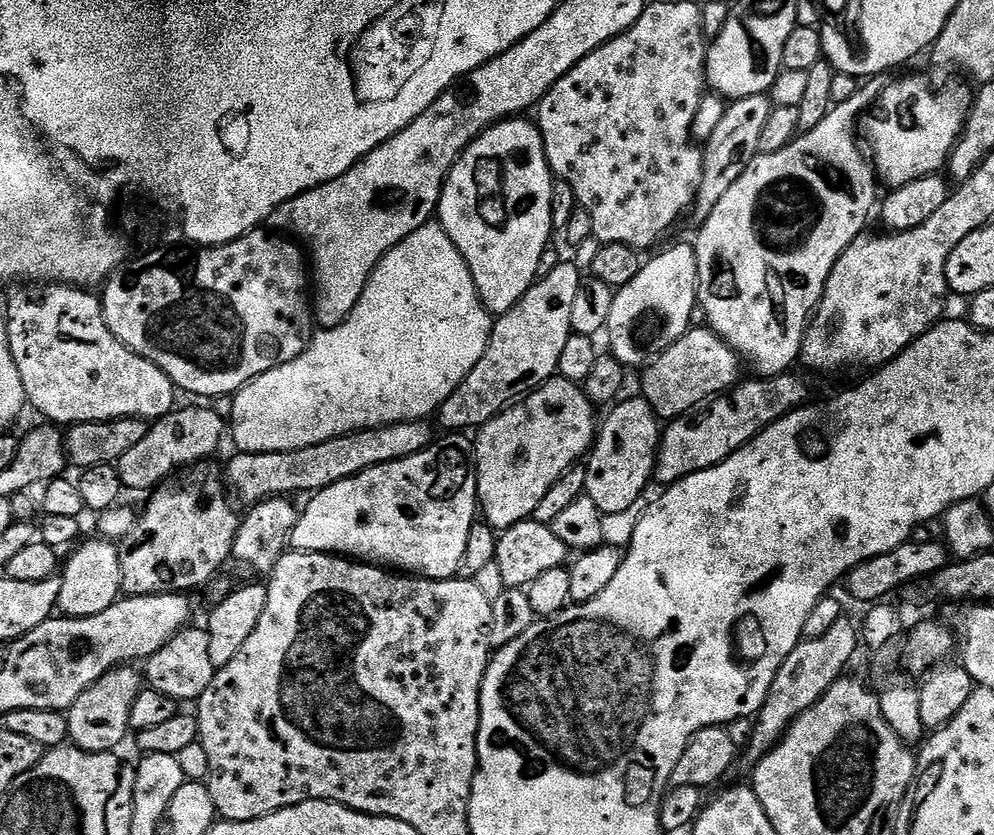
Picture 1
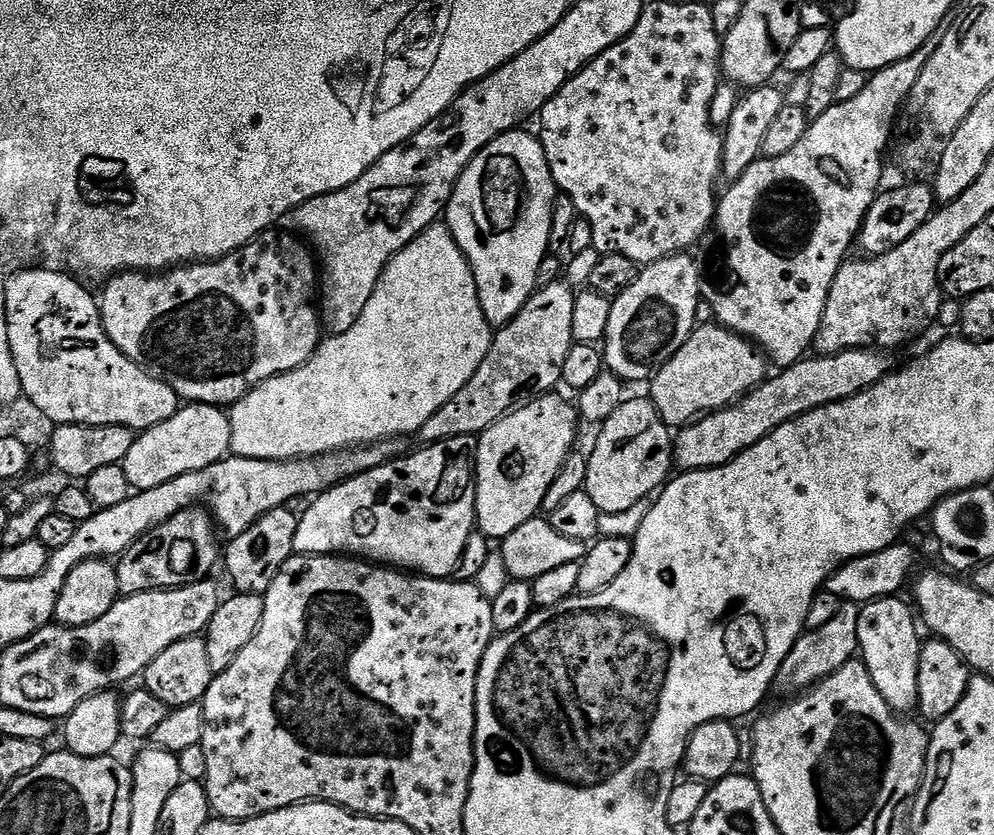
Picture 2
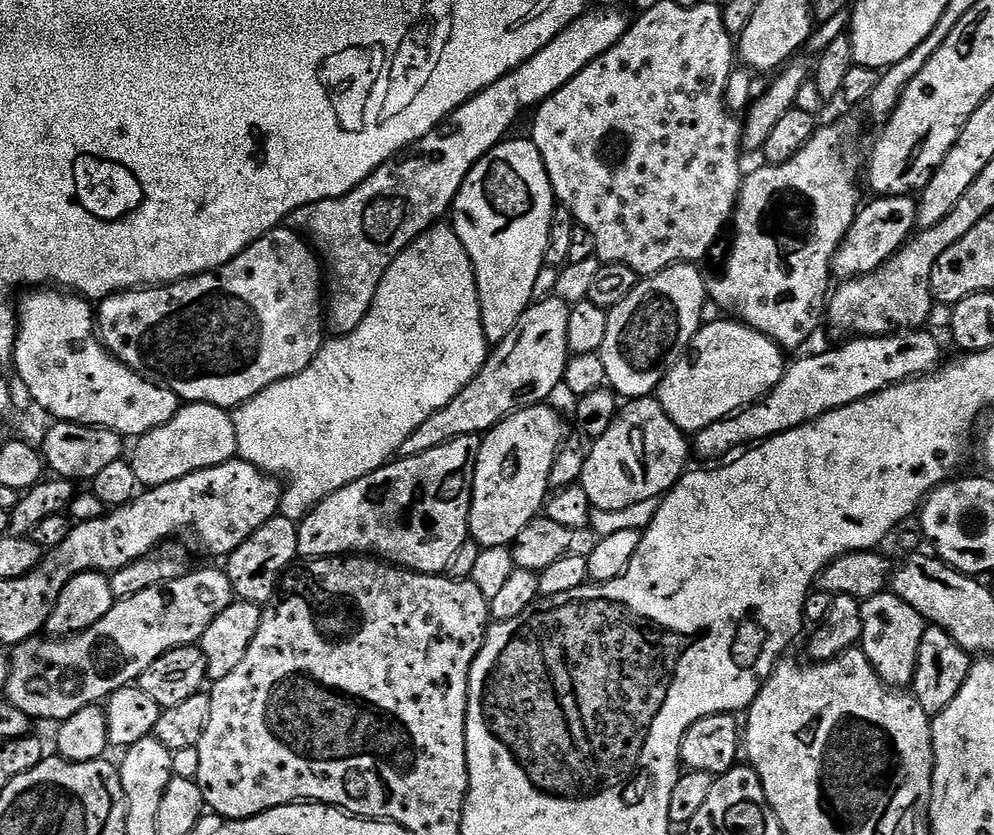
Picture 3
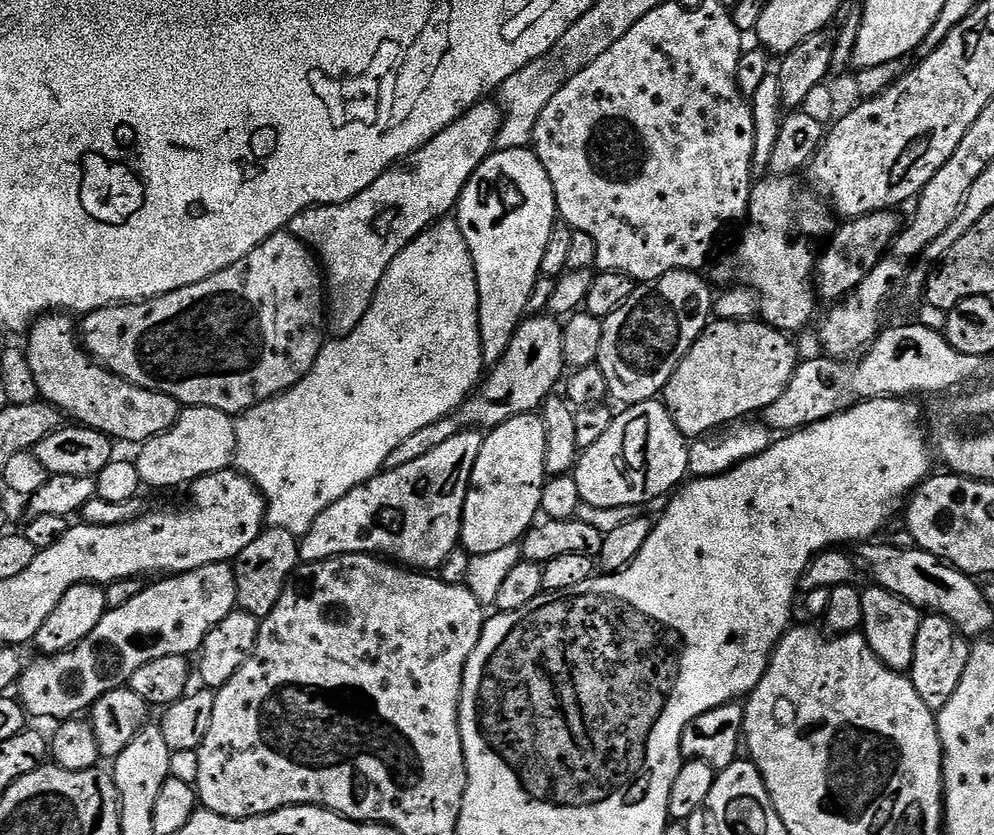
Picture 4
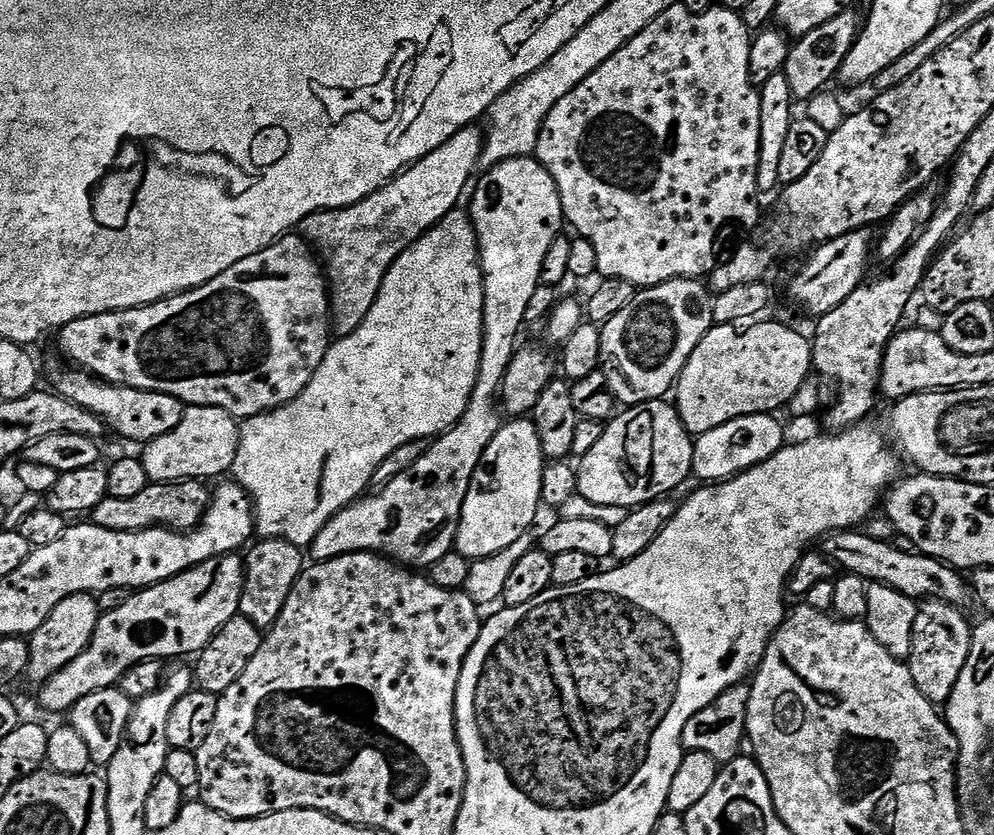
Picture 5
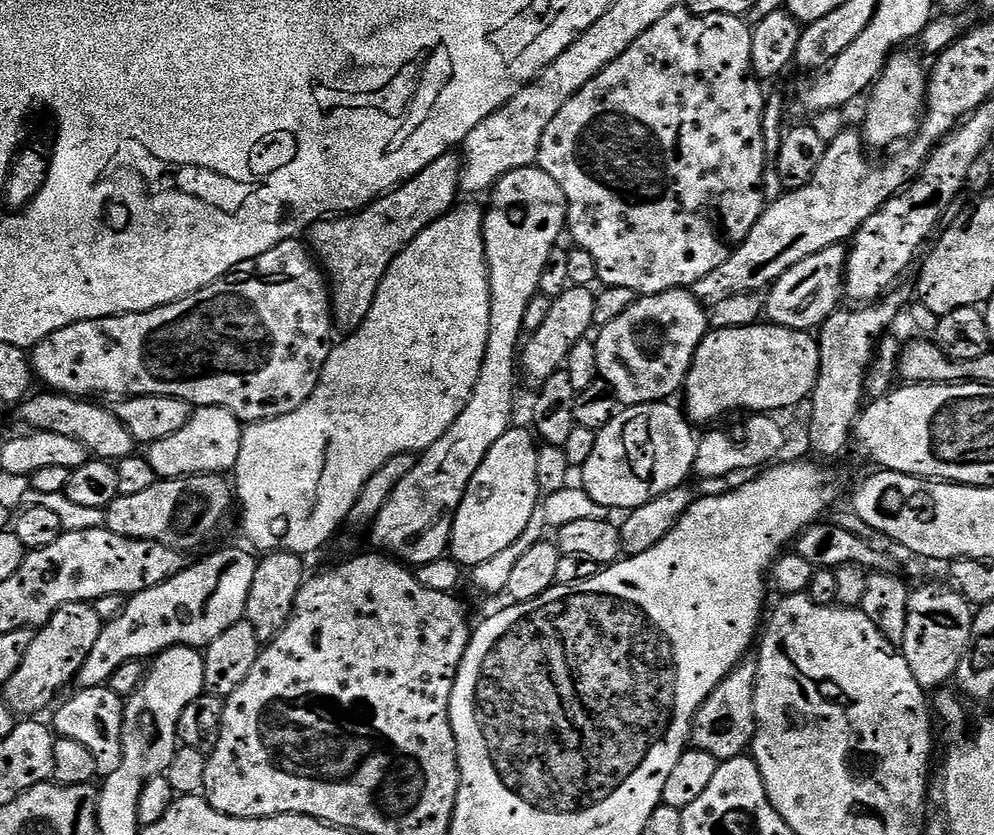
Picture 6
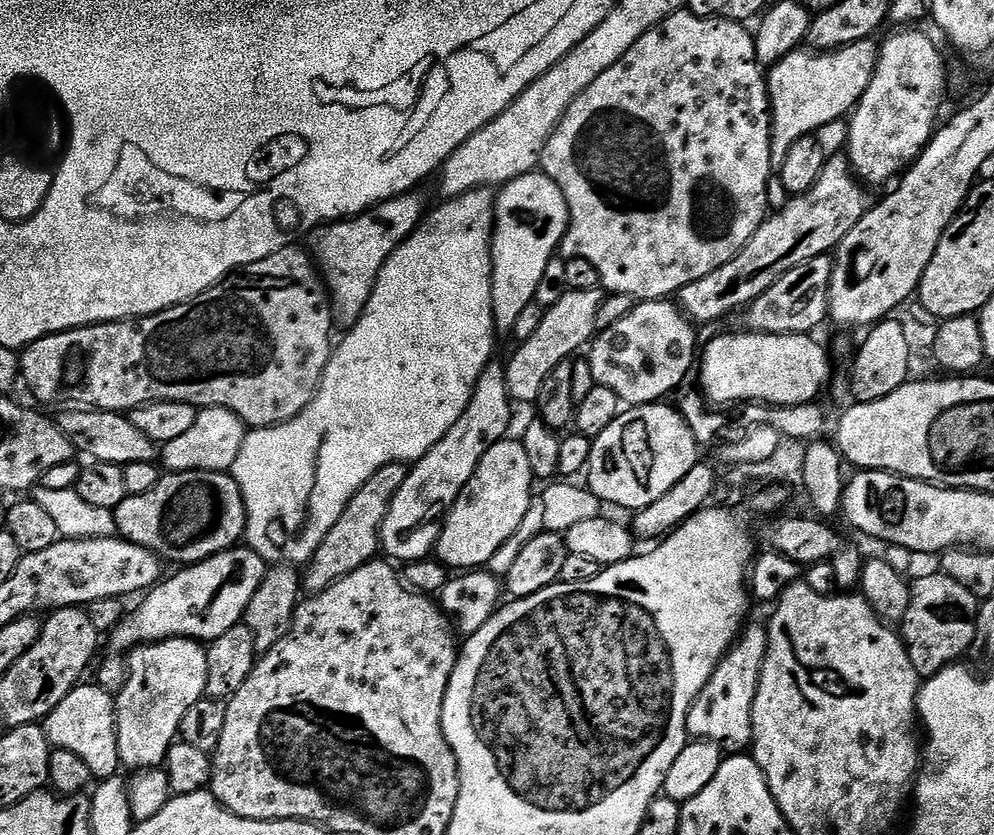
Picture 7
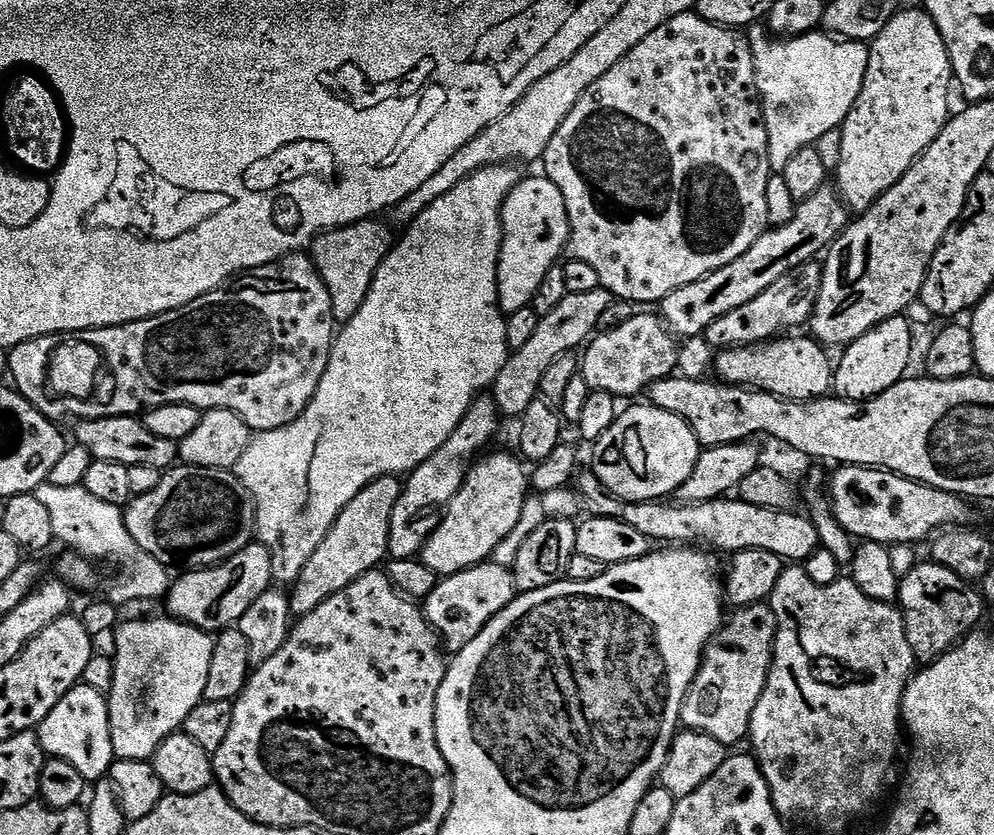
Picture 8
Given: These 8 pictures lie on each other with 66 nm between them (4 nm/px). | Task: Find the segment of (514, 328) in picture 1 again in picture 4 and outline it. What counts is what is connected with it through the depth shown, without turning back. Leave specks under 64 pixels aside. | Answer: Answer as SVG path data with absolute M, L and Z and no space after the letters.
M536 314L521 321L518 331L511 339L506 354L499 363L489 371L489 378L456 409L452 415L434 422L430 426L418 430L418 434L410 434L402 446L394 446L390 458L386 458L384 468L406 466L406 462L414 462L414 458L422 458L422 454L430 454L430 450L438 450L442 442L454 438L454 434L465 430L491 430L506 422L511 416L521 416L527 412L535 413L540 405L555 391L555 384L565 375L562 358L561 321L554 320L549 314Z

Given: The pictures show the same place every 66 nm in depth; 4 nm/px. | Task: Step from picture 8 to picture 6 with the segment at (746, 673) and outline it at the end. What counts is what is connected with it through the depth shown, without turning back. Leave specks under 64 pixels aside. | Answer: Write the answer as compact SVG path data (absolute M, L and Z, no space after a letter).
M745 658L729 676L708 695L696 711L690 725L690 744L699 752L710 754L718 762L745 755L756 729L754 690L756 689L756 660Z

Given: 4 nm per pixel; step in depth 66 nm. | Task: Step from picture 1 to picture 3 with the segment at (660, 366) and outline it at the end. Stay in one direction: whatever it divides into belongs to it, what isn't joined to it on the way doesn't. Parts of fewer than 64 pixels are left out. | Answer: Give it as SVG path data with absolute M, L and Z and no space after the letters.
M724 319L728 320L705 323L698 329L683 358L665 374L654 393L670 422L685 434L706 430L706 426L733 416L741 408L749 408L782 382L785 349L739 319Z

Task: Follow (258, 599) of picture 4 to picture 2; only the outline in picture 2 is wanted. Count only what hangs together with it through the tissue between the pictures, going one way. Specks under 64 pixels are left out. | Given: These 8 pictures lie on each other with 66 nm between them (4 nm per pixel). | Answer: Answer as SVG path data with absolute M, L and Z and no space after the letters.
M291 507L270 510L270 514L262 514L246 534L238 534L227 541L222 552L222 568L228 571L236 592L245 592L255 596L263 596L270 582L282 570L285 562L294 555L294 534L298 534L298 516Z

